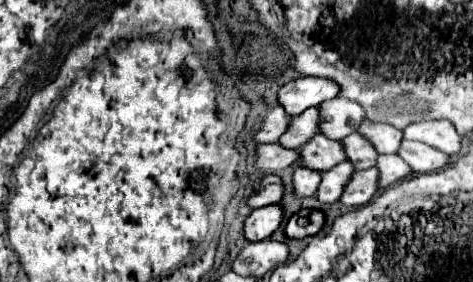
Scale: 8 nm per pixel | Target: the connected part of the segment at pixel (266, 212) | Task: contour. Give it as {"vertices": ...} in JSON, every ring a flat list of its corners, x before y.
{"vertices":[[271,204,253,210,251,216,245,220,245,238,251,242,269,238,283,222,283,214,285,210,281,204]]}

